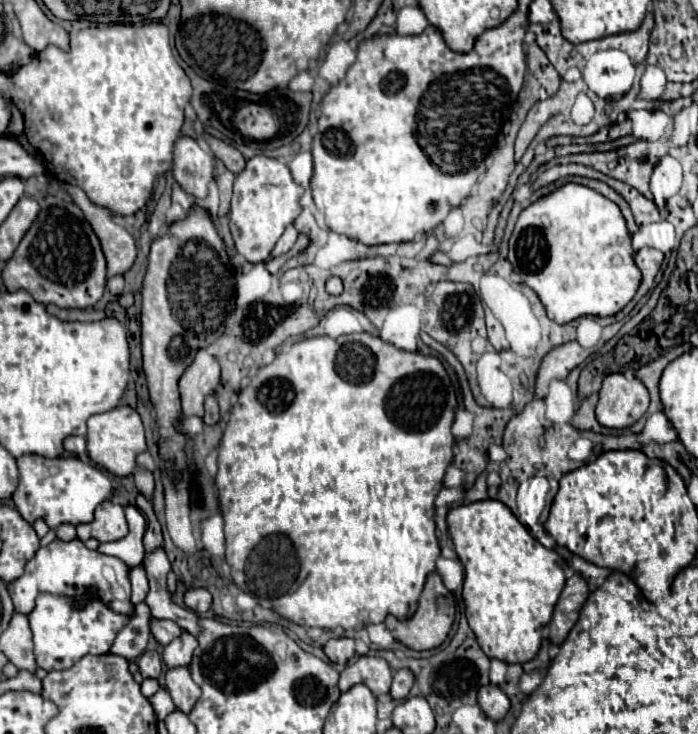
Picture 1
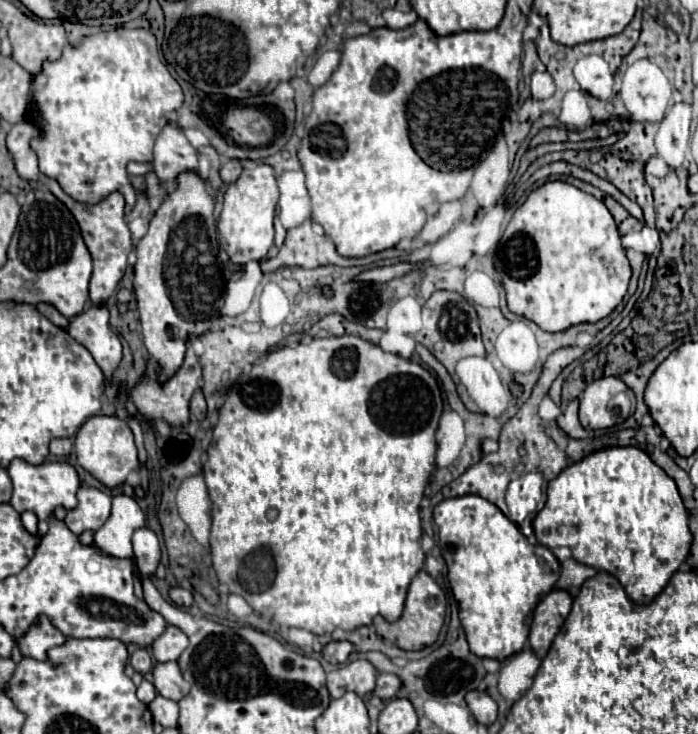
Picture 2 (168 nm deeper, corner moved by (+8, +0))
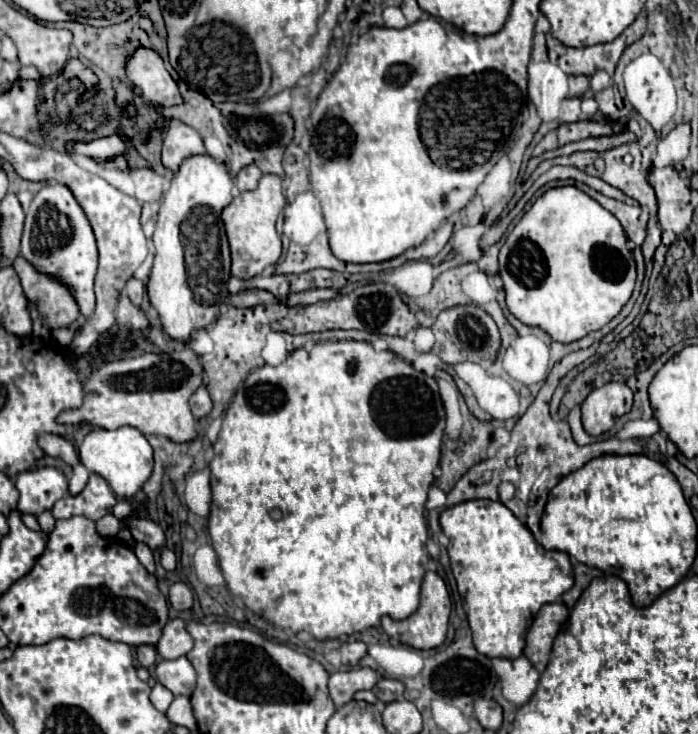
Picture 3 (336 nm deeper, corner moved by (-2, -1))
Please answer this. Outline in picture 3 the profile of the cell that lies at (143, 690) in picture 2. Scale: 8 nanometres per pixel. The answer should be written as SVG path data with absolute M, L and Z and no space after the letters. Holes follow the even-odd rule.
M155 684L155 688L151 690L151 702L153 702L153 706L157 708L157 710L161 710L161 712L167 712L167 708L171 706L171 702L173 702L173 694L163 686L163 684Z

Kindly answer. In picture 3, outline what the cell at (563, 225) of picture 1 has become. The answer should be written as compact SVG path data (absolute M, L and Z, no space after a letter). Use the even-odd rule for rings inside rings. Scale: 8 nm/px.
M575 186L551 188L523 214L499 252L499 276L503 280L509 312L527 326L545 330L553 340L569 344L611 322L633 294L635 260L625 246L627 238L619 220L599 202Z

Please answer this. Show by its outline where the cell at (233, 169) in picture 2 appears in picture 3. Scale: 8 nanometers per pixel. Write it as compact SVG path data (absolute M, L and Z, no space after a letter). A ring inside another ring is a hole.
M245 166L237 176L235 176L235 184L237 188L243 192L243 190L255 190L257 184L259 184L259 178L261 178L261 170L257 166Z

